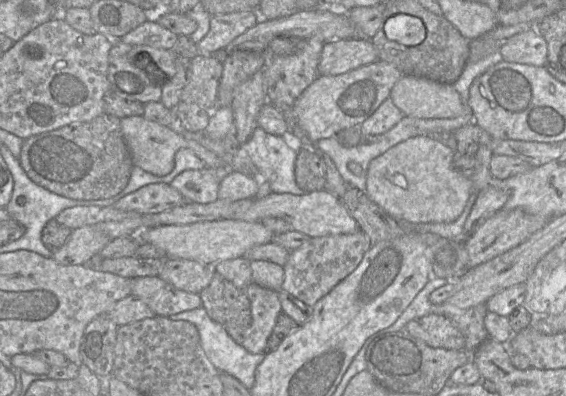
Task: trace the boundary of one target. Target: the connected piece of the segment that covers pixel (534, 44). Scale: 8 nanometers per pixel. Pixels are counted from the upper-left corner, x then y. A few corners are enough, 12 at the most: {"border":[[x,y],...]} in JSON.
{"border":[[536,27],[501,42],[506,62],[546,67],[547,42]]}

